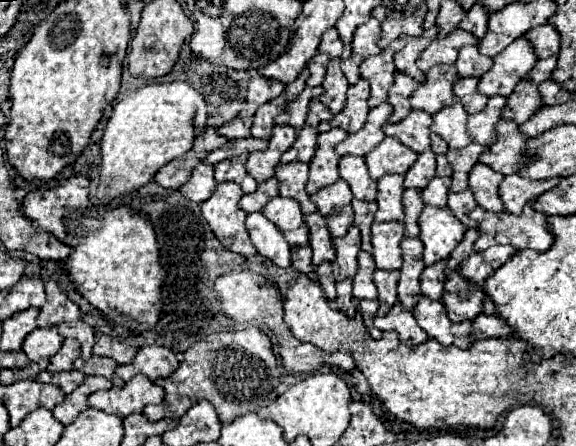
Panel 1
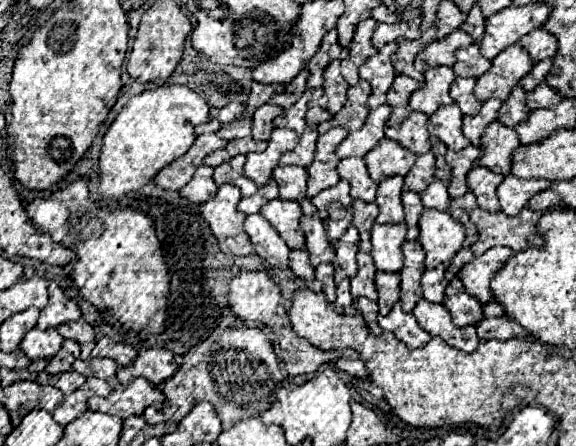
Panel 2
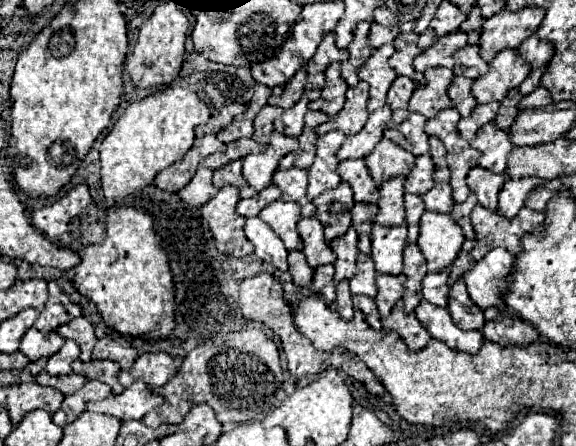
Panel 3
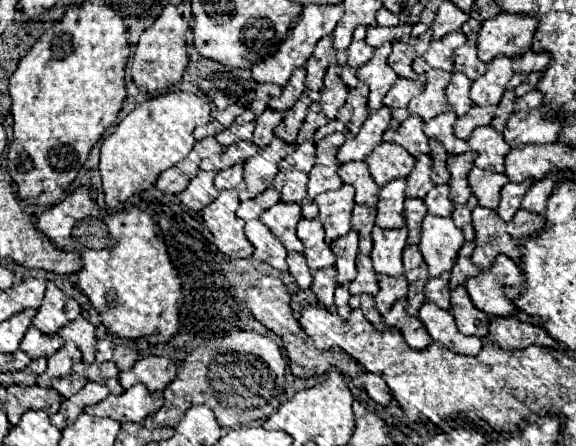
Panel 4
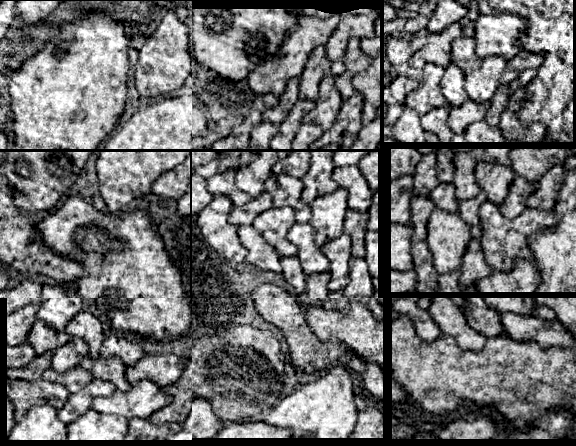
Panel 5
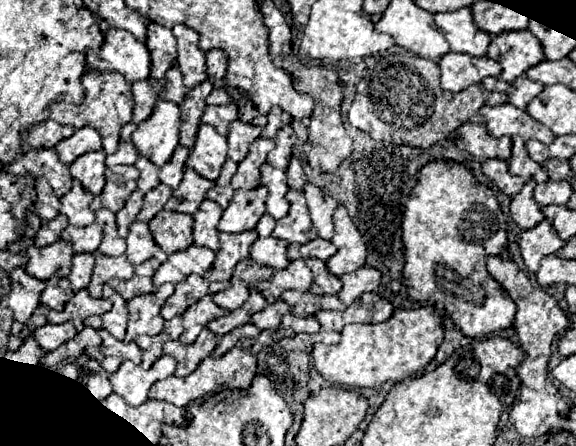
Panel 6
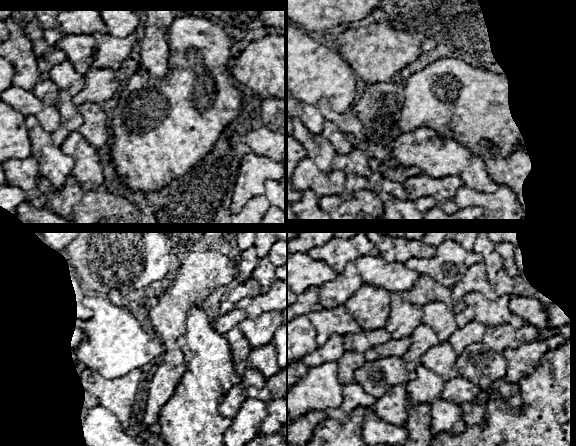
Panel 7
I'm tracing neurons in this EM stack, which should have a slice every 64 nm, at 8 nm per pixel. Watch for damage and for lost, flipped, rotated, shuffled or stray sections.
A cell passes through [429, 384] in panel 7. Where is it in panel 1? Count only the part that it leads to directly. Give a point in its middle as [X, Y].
[506, 156]

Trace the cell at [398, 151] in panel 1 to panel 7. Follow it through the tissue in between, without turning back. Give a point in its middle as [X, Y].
[369, 307]

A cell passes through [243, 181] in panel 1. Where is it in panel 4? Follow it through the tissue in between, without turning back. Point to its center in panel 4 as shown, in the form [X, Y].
[233, 178]

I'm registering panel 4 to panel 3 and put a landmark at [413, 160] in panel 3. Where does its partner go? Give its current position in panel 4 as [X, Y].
[413, 160]

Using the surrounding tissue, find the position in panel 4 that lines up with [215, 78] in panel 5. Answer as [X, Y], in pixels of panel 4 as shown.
[219, 69]

